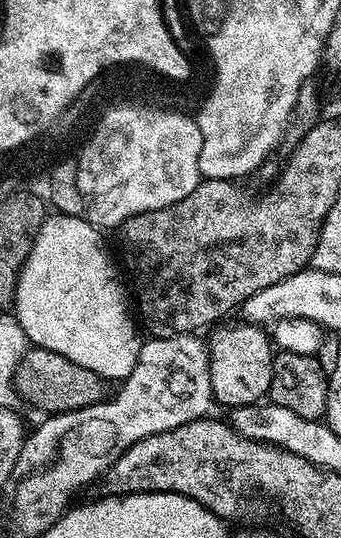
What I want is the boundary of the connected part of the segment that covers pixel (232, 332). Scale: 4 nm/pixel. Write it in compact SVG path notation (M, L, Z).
M238 320L235 326L222 324L208 338L210 351L210 392L215 403L225 408L253 406L270 393L272 364L276 353L272 338L261 325Z

